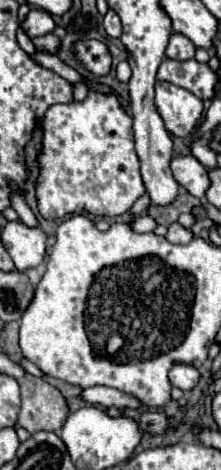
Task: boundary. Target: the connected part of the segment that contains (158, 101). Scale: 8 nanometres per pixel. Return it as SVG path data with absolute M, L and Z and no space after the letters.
M165 81L155 83L155 107L167 131L175 137L193 137L205 109L203 101L191 91Z

